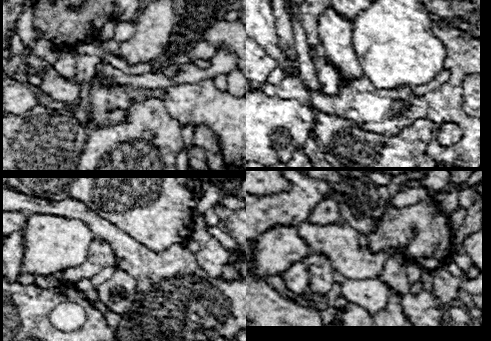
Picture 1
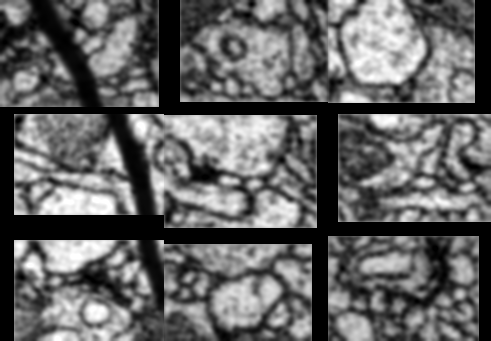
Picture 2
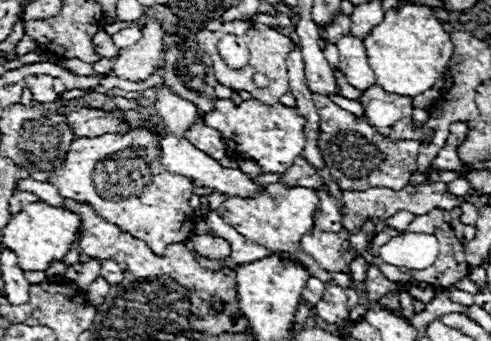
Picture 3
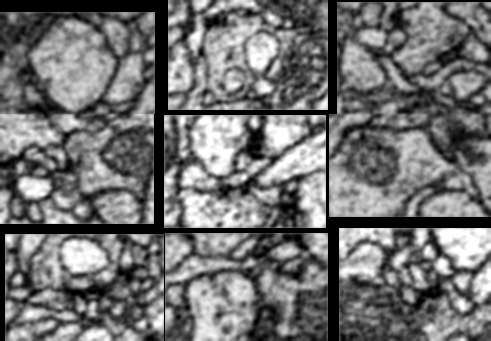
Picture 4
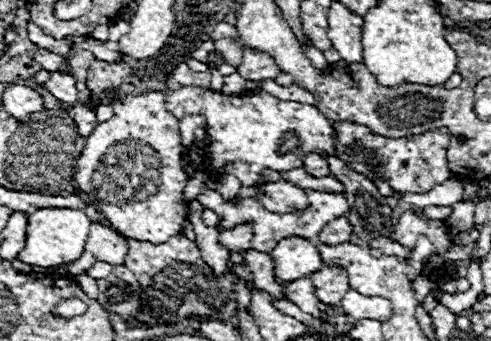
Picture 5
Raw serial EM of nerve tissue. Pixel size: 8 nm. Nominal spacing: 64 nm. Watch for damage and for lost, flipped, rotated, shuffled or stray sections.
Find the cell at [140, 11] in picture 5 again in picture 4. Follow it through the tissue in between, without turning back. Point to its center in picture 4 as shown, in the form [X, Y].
[358, 69]

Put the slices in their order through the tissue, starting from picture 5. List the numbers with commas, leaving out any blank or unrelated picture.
5, 1, 2, 3, 4

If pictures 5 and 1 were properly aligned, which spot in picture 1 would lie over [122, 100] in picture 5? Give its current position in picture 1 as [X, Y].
[125, 99]

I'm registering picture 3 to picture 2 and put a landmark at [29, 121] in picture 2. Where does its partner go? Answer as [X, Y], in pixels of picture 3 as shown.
[0, 143]

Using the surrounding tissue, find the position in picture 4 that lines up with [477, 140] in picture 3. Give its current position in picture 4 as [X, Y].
[3, 136]

